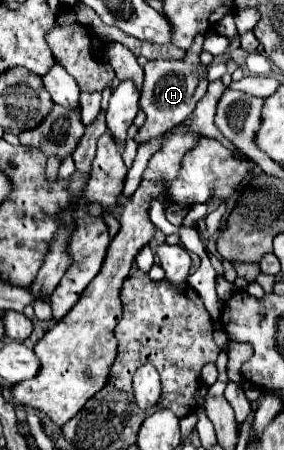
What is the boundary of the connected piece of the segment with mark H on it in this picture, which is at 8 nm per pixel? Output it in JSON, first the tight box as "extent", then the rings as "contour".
{"extent":[135,35,209,143],"contour":[[[197,35],[195,45],[191,49],[187,49],[187,57],[183,61],[149,61],[143,67],[145,69],[145,87],[141,93],[139,107],[145,111],[147,121],[139,129],[139,135],[135,137],[137,143],[159,137],[165,131],[179,125],[195,109],[197,101],[205,95],[209,81],[207,81],[207,69],[199,61],[201,45],[203,45],[203,35]]]}

